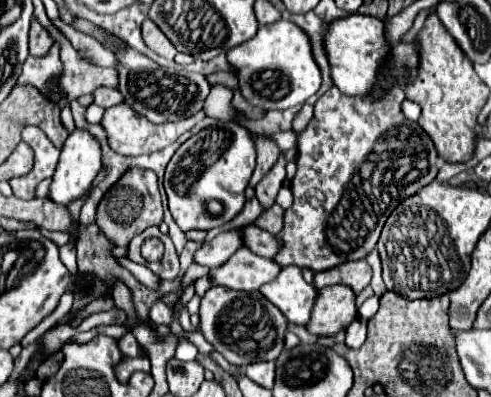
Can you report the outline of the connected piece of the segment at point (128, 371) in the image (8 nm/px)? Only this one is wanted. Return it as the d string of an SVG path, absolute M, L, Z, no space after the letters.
M122 357L120 365L116 367L116 379L128 381L132 373L136 371L146 371L150 373L150 361L148 357Z

